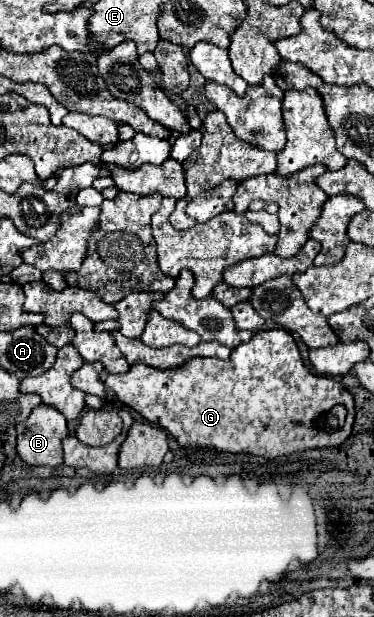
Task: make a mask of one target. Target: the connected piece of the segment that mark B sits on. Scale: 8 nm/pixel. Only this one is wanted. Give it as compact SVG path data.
M38 405L30 417L16 427L18 443L16 451L28 465L50 465L62 463L62 439L68 435L66 417L50 405Z

